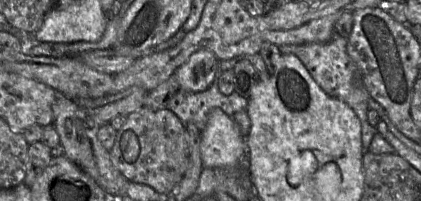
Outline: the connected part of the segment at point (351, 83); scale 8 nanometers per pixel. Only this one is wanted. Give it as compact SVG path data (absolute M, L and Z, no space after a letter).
M334 33L332 39L326 43L284 44L279 48L283 54L298 57L327 94L343 101L355 112L361 124L362 145L366 152L379 131L368 121L367 112L370 109L368 101L371 96L364 86L360 69L347 52L347 39Z

